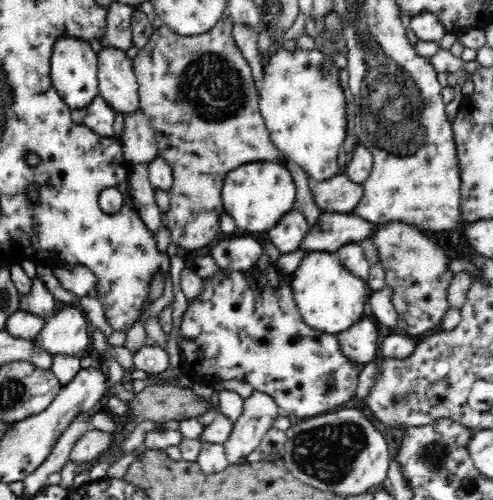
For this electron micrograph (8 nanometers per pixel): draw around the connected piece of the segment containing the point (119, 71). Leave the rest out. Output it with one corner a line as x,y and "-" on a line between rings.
108,46
98,53
99,96
117,114
129,116
140,109
138,82
126,50

